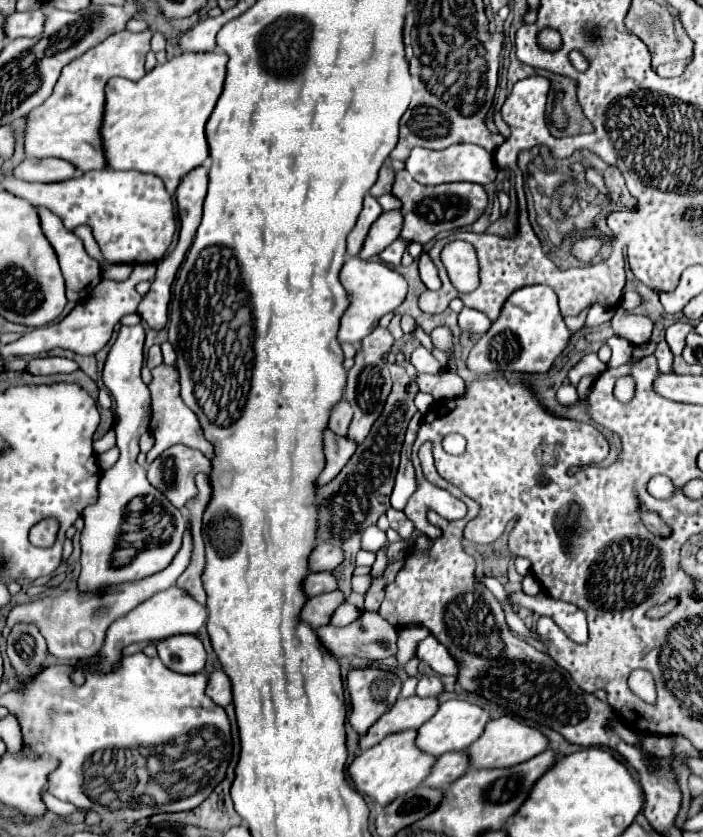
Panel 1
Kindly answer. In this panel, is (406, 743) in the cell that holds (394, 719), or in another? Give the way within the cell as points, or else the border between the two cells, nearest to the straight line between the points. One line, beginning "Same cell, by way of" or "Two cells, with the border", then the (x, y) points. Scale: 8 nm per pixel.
Two cells, with the border (363, 750), (370, 749), (370, 747), (381, 743), (388, 735), (393, 735), (400, 731), (404, 732), (408, 729), (418, 730)

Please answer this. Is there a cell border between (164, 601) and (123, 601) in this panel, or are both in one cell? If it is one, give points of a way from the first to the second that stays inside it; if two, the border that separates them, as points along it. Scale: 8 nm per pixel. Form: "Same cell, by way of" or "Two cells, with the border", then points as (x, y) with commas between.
Two cells, with the border (106, 637), (107, 630), (120, 617), (127, 615), (134, 607), (143, 603), (146, 599), (150, 599), (152, 595), (175, 586)

